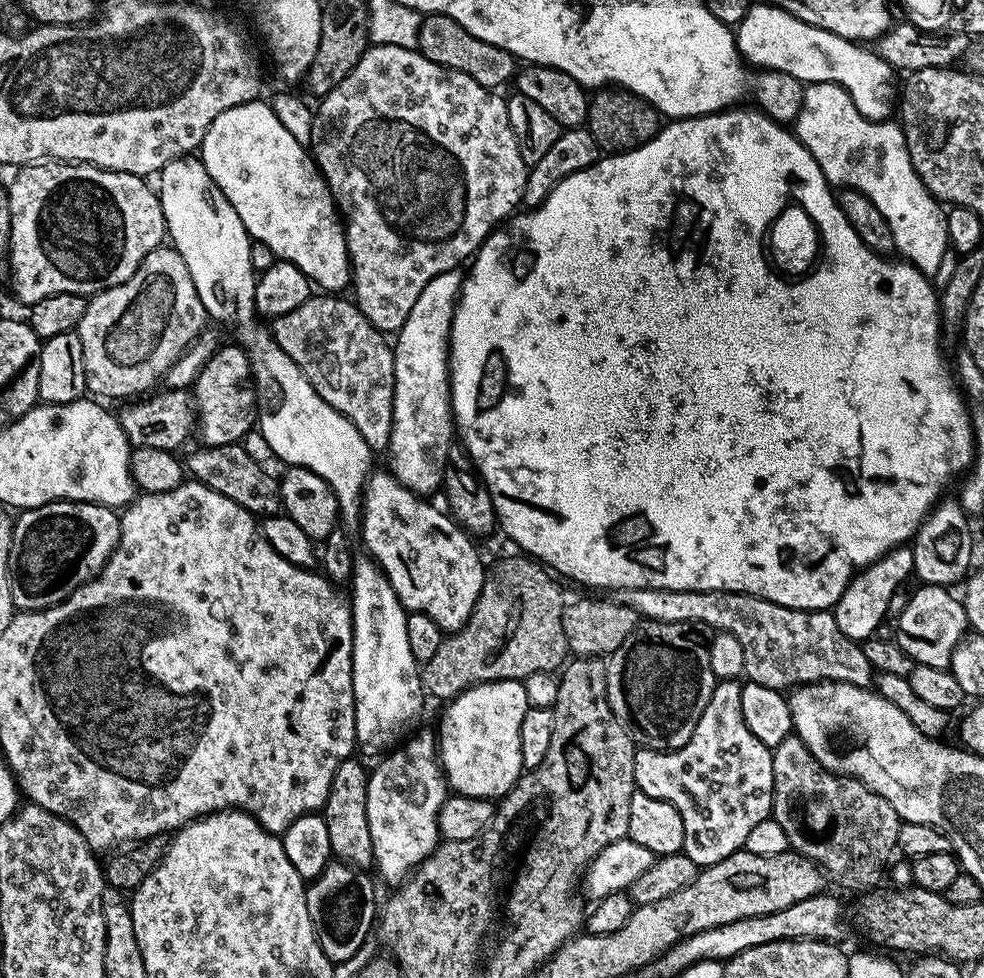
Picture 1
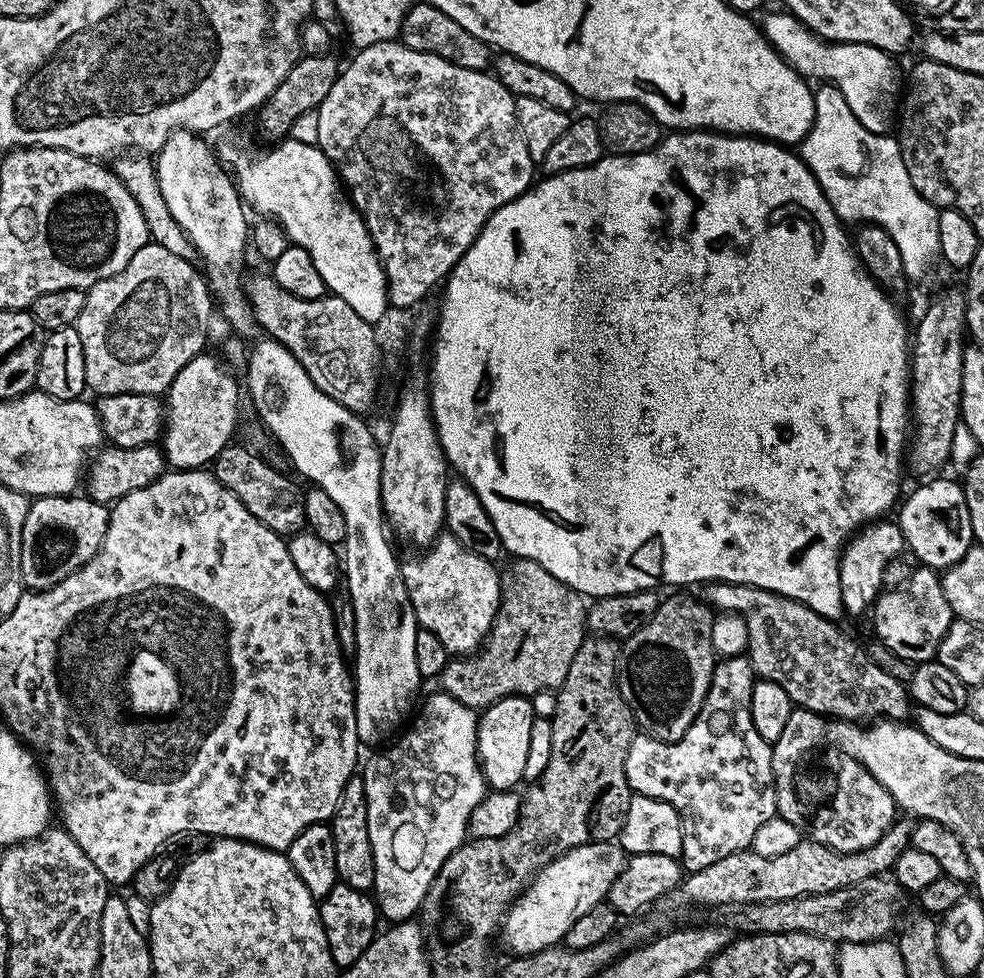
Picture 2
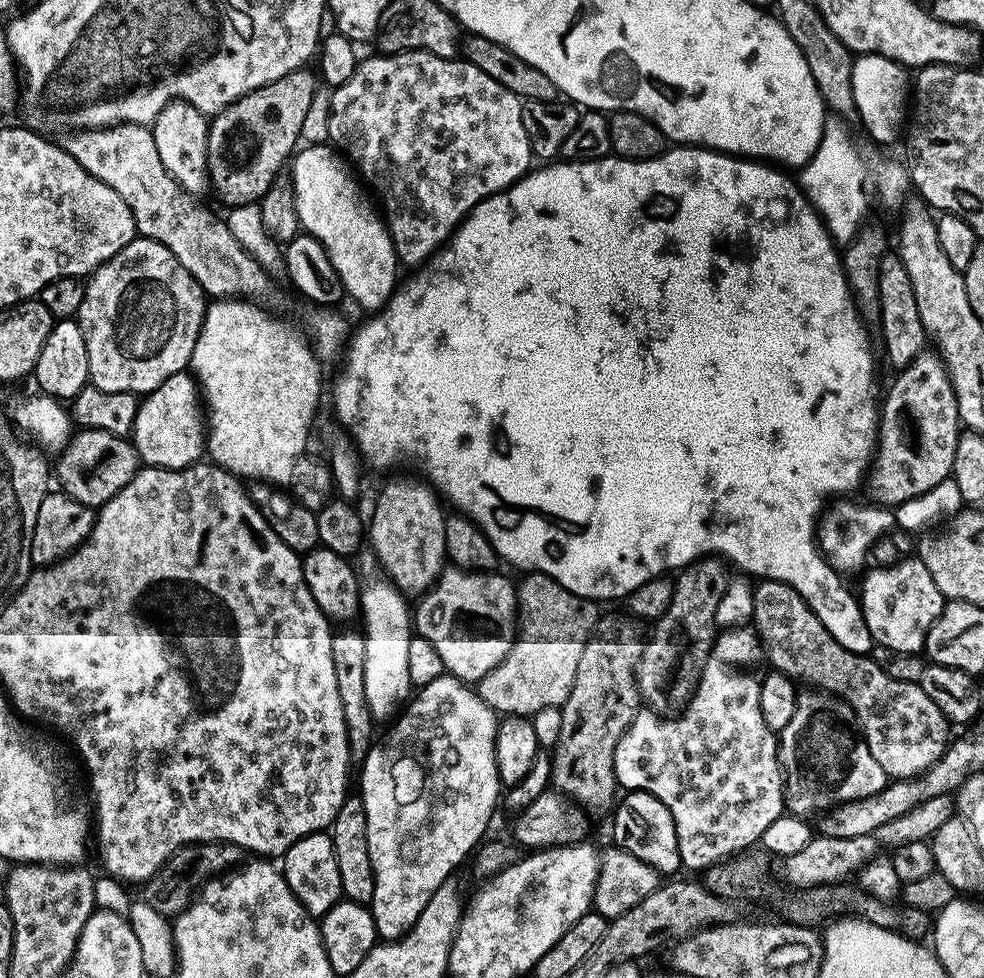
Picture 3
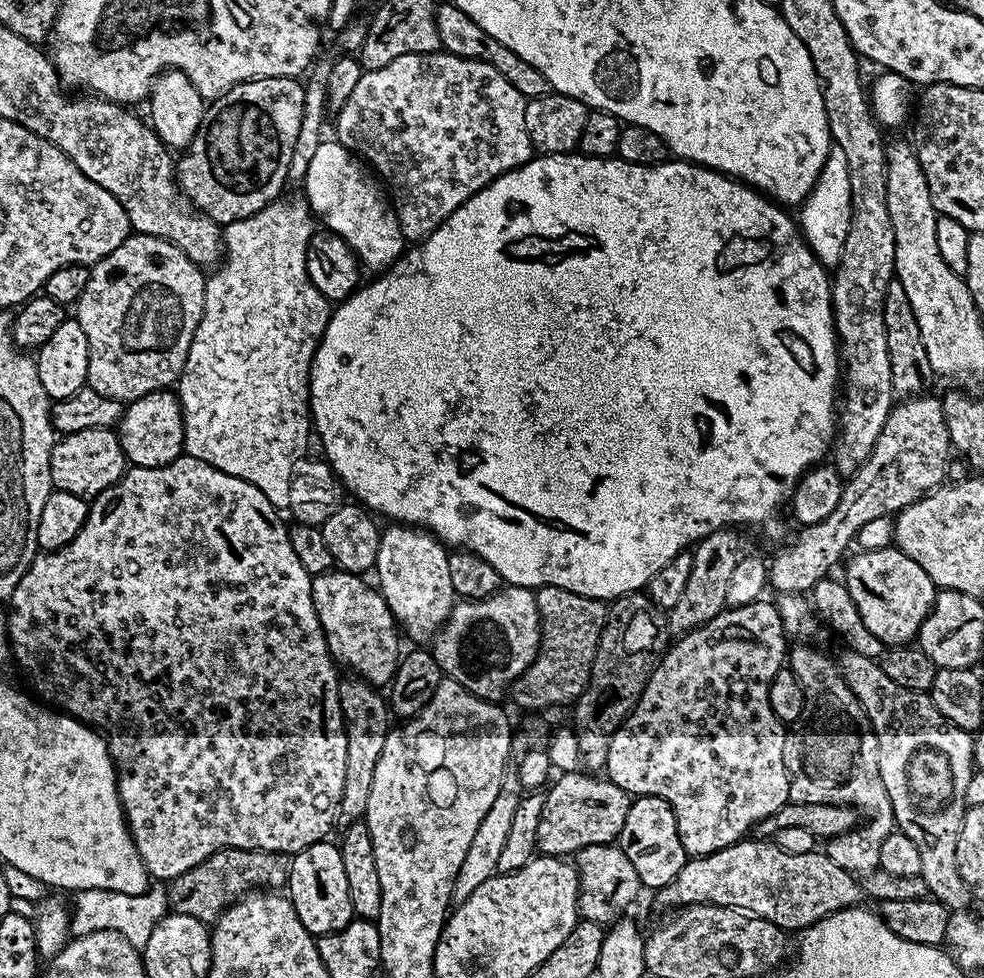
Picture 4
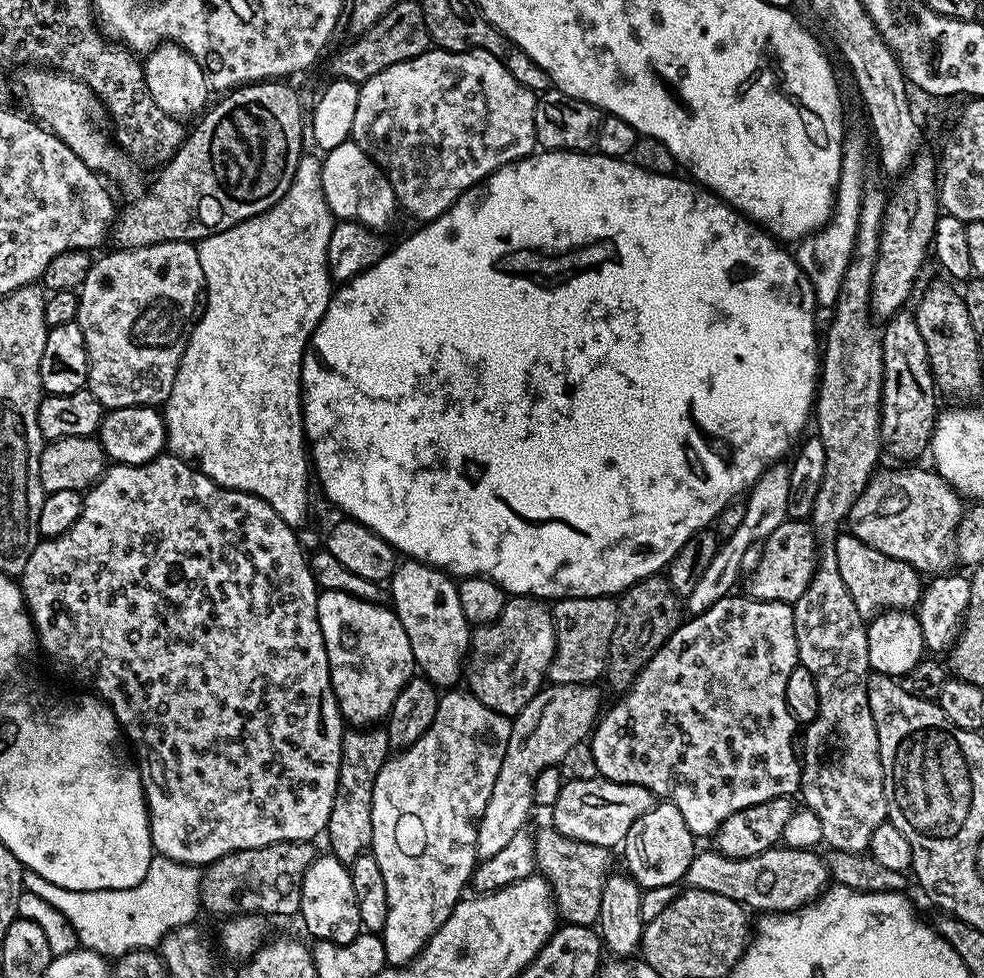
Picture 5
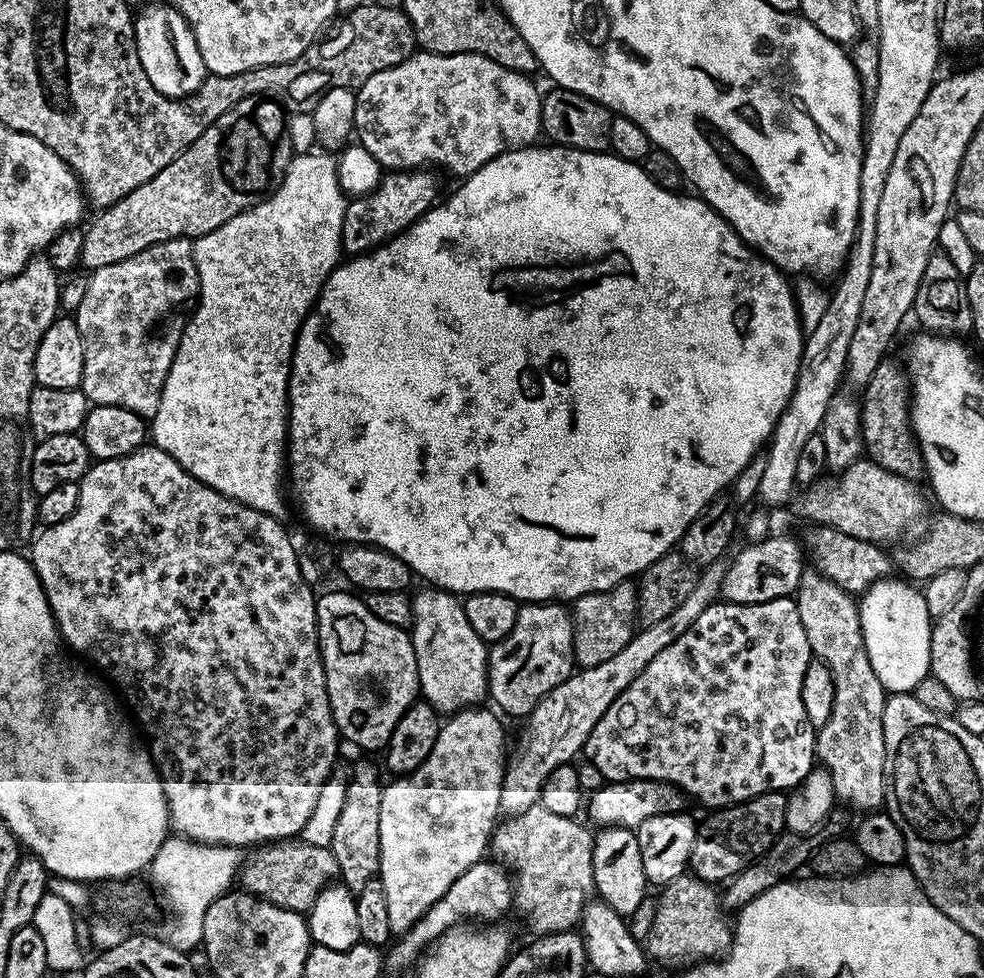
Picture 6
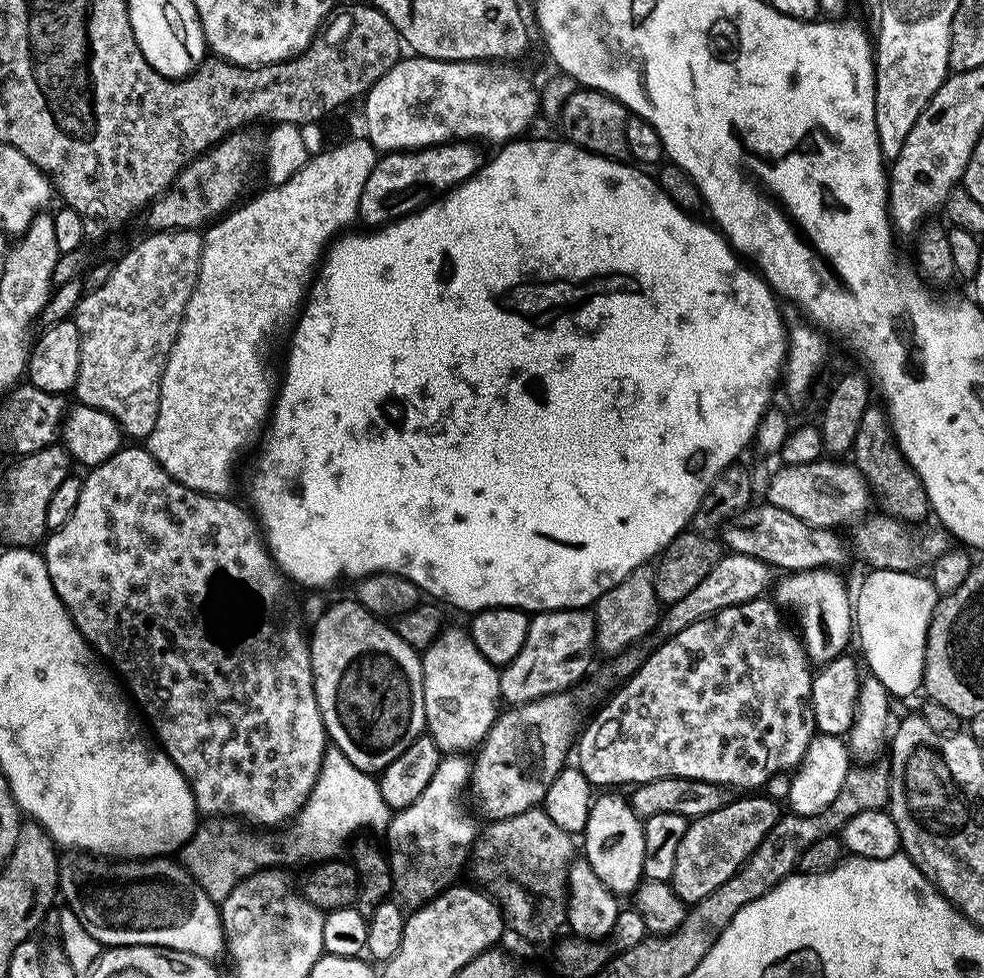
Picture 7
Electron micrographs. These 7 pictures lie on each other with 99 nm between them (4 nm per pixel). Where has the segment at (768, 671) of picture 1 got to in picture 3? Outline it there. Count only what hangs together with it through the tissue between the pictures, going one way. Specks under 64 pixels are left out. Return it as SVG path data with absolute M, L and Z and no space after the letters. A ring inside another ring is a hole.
M760 580L752 592L754 631L764 645L767 663L793 682L805 680L808 683L805 685L846 701L856 711L858 728L864 741L870 746L870 754L874 754L878 766L882 766L887 776L897 780L911 780L924 774L920 772L939 761L950 740L950 721L944 717L942 710L938 710L938 706L934 706L934 702L930 702L930 698L926 698L926 690L922 690L919 683L911 684L898 678L890 678L886 670L873 662L871 655L859 656L846 650L846 646L838 646L826 626L818 622L814 610L810 610L808 603L789 584L784 584L781 580Z

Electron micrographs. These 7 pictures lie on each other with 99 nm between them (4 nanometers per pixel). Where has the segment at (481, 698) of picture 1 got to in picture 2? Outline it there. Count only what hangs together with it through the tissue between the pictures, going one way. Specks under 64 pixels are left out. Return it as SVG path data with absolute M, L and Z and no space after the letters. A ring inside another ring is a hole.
M507 696L479 713L476 726L476 755L480 757L480 769L484 772L484 782L492 790L512 790L516 783L524 780L526 757L530 750L530 726L534 719L533 701L526 696Z

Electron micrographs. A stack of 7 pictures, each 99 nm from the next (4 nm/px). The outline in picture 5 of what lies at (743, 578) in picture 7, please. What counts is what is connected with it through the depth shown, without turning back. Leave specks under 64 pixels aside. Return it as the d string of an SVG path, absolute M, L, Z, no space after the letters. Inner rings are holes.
M786 519L764 544L761 562L756 569L747 573L747 595L754 600L793 605L798 598L802 598L806 586L810 586L810 578L814 578L816 573L816 535L812 533L812 525L808 520Z

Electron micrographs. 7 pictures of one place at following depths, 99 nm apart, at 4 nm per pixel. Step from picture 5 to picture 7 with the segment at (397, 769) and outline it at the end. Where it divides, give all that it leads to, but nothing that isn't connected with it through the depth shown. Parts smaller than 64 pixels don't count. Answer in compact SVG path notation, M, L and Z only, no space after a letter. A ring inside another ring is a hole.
M445 755L422 794L393 815L386 832L388 844L392 847L392 887L405 905L427 904L457 879L455 876L463 864L465 867L469 863L472 845L478 835L478 827L464 809L464 792L466 796L471 778L472 764L467 755Z

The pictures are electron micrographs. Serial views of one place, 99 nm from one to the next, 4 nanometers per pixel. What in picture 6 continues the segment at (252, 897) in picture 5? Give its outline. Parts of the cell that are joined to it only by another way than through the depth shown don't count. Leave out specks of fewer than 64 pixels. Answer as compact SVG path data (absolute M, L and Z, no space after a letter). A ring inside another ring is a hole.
M276 842L253 852L256 853L245 859L238 873L239 887L271 904L301 914L307 914L318 894L322 894L322 890L340 875L338 861L329 847L310 846L303 842Z

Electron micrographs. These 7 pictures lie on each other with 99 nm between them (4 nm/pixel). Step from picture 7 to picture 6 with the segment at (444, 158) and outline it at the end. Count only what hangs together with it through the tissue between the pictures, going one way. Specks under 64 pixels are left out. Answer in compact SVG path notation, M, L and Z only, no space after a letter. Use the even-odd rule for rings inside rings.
M432 170L389 171L381 179L373 192L348 200L346 214L342 218L342 238L340 243L349 257L359 256L393 240L400 232L405 232L417 218L423 216L437 203L440 180Z

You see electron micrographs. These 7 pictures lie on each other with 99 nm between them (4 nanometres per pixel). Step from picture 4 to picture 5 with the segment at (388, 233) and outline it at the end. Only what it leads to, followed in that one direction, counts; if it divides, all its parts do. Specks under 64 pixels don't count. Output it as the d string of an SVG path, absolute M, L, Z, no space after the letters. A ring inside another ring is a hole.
M352 139L326 152L320 166L320 177L322 194L337 221L353 220L373 230L384 230L398 213L396 195L384 169L374 163Z

